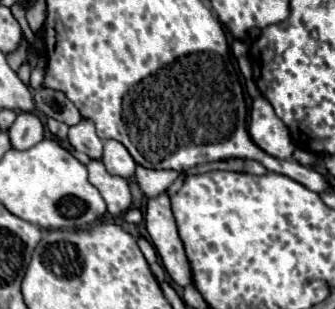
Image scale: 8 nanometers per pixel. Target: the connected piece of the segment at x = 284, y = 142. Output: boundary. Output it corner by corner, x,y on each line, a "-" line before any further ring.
265,97
253,101
249,115
249,137
259,149
277,159
289,159
295,149
287,127
275,115
273,107

